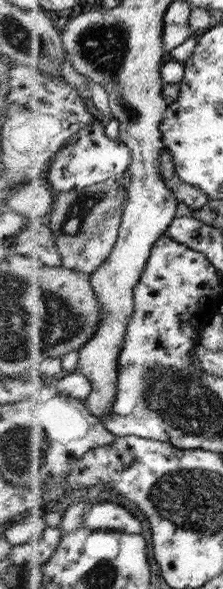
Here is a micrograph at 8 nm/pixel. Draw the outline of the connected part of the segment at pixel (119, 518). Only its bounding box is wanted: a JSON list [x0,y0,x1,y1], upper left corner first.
[85,503,144,534]

